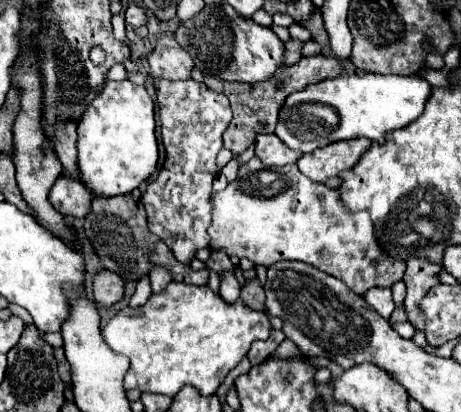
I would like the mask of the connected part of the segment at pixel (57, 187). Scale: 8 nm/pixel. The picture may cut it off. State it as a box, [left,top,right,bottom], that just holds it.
[50,176,92,218]

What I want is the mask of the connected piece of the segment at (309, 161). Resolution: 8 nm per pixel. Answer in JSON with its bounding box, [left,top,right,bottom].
[296,138,370,188]

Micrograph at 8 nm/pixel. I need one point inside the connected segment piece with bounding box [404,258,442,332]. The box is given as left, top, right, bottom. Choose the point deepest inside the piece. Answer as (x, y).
(421, 275)

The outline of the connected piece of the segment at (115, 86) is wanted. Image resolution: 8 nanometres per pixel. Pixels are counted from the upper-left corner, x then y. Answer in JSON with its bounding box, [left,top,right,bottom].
[78,80,158,196]

